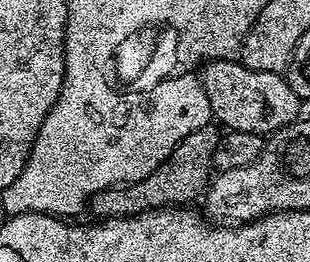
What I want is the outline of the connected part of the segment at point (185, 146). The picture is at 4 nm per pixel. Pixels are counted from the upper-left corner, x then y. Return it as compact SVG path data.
M211 124L189 132L189 136L185 136L185 140L181 140L177 148L169 152L165 161L147 179L133 182L130 186L103 190L90 199L89 207L95 216L130 216L140 214L143 210L157 210L161 206L190 203L190 198L198 194L200 197L206 191L213 177L212 156L220 137L220 131Z

